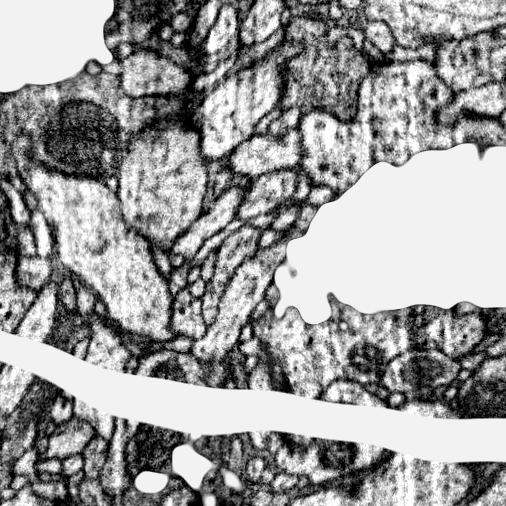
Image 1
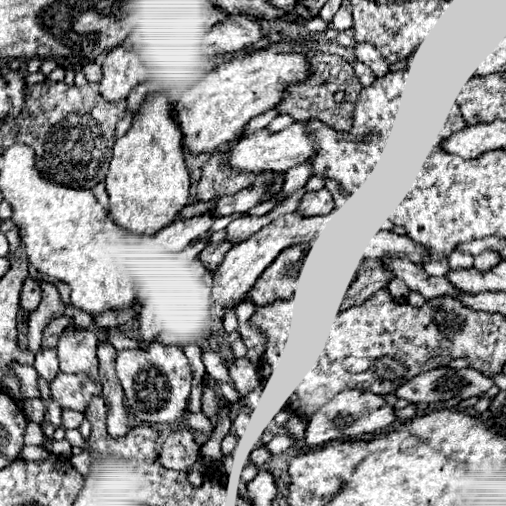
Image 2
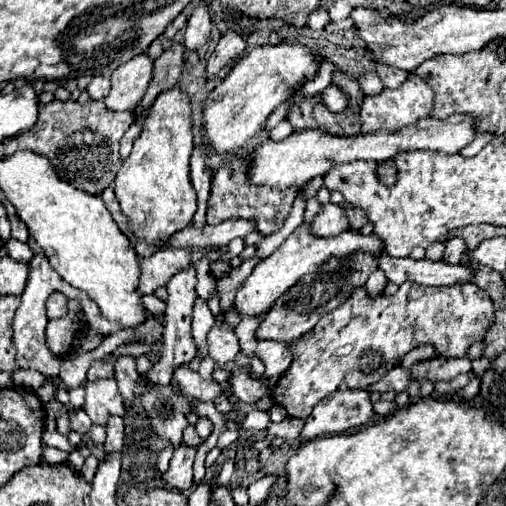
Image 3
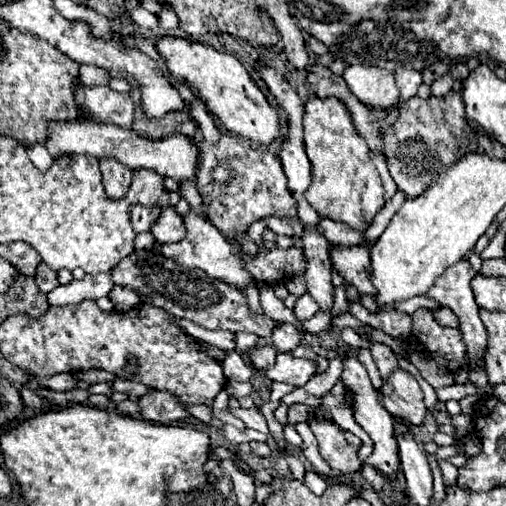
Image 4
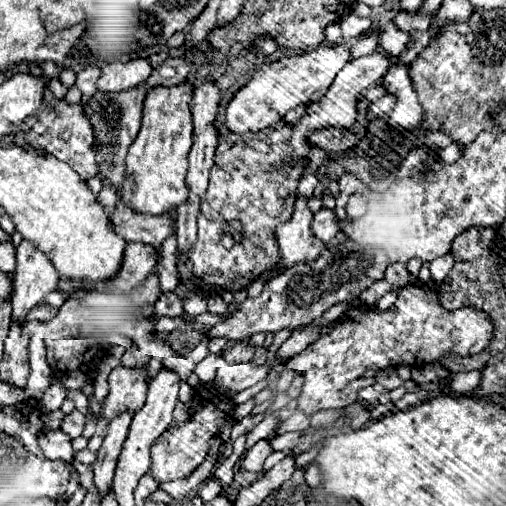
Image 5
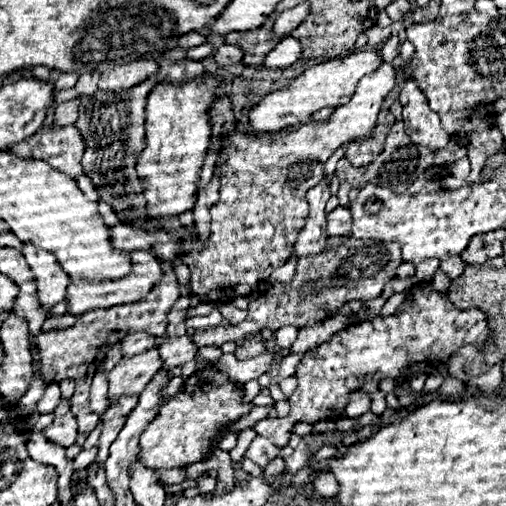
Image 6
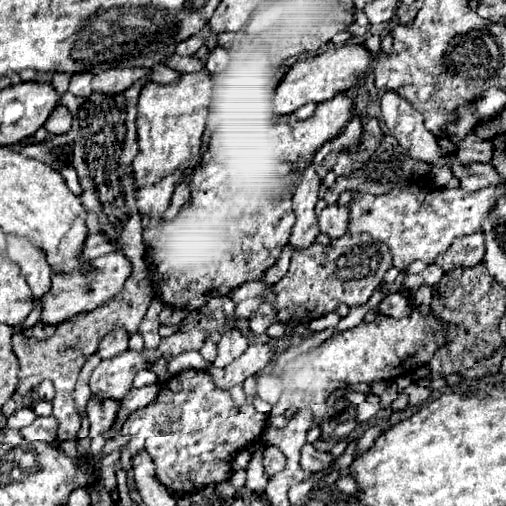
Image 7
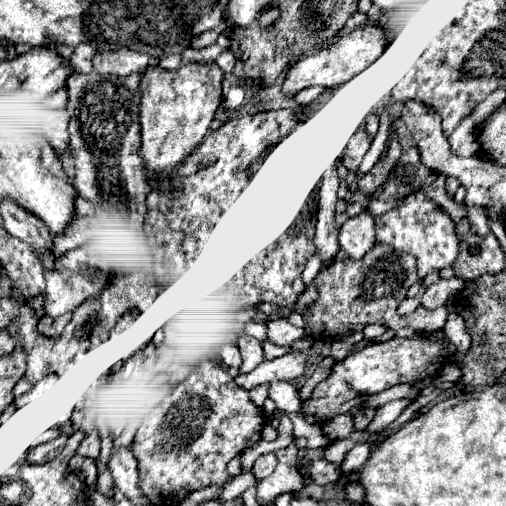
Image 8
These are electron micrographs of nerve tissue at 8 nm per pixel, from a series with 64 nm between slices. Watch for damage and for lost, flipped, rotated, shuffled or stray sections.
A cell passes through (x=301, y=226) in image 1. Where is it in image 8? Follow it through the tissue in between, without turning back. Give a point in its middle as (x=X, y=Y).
(x=358, y=235)

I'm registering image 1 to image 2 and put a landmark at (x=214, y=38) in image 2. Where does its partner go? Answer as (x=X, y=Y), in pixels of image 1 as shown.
(x=247, y=33)

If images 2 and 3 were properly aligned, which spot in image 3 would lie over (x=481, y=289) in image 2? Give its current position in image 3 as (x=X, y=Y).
(x=450, y=266)

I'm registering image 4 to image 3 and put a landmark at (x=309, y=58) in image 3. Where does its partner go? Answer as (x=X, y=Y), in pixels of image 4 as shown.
(x=184, y=57)

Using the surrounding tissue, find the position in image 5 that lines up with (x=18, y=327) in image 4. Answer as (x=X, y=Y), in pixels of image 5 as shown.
(x=472, y=315)

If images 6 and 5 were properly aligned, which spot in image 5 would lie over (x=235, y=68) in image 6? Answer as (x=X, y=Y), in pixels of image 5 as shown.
(x=218, y=66)

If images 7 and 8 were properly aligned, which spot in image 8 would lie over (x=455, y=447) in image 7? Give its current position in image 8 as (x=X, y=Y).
(x=458, y=448)

